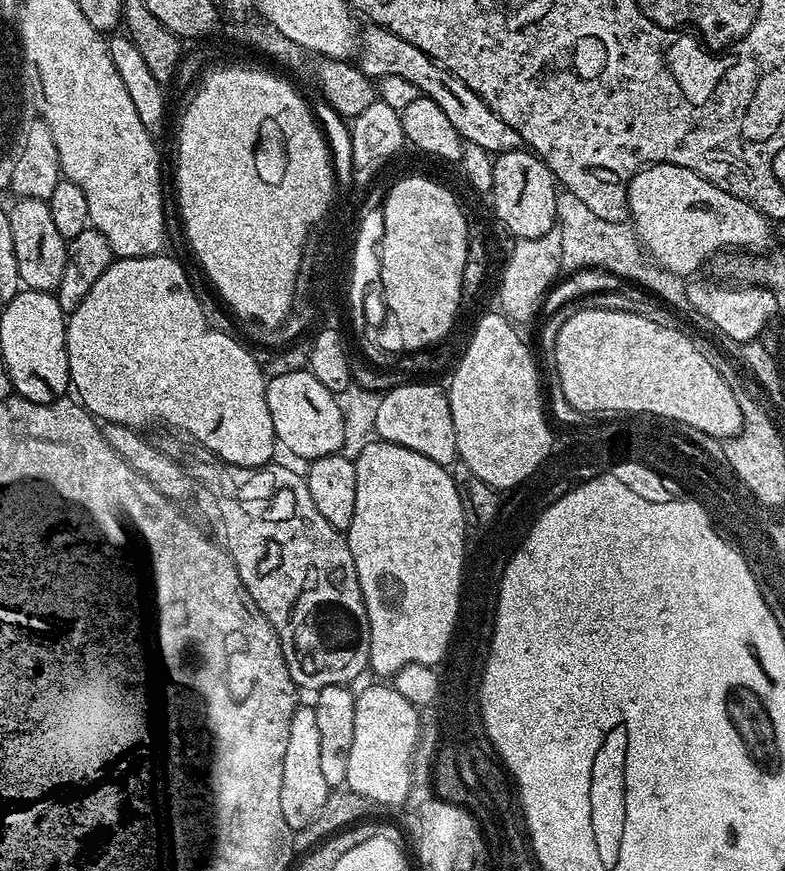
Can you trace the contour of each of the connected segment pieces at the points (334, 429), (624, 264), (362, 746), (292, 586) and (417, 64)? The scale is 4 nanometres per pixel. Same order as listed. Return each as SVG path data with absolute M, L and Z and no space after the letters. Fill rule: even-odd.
M310 371L294 374L278 374L267 381L266 406L270 406L270 418L274 421L274 434L281 449L289 448L304 462L323 456L334 456L343 446L343 420L338 410L336 393L326 390Z
M561 191L556 198L558 231L562 238L562 255L559 267L571 272L586 268L603 268L628 282L640 282L643 289L654 293L667 307L689 307L687 281L666 270L644 250L635 227L620 221L612 223L593 214L574 194Z
M376 682L356 692L354 706L354 738L350 742L350 758L346 758L347 791L362 794L385 806L403 805L412 789L412 755L419 740L417 705L406 702L395 686Z
M269 462L263 468L243 468L233 464L229 468L224 468L224 488L216 488L215 497L221 504L220 516L224 519L223 547L231 556L250 598L254 598L258 610L262 610L262 614L280 635L280 644L284 648L285 656L288 657L290 678L295 682L297 689L319 690L335 684L351 685L352 680L358 679L363 672L369 671L368 655L370 654L370 626L362 590L358 586L358 574L354 570L354 554L350 554L347 535L339 532L334 526L330 526L330 522L326 522L326 518L322 518L322 514L318 514L318 506L314 506L314 498L310 498L307 479L301 473L299 476L294 469L283 468L282 465L276 463Z
M369 23L362 32L362 47L358 52L358 66L367 76L379 78L381 76L397 76L406 78L406 82L414 82L414 86L419 89L421 96L428 96L438 104L439 109L450 118L450 122L456 128L460 139L464 144L482 146L482 150L499 154L509 152L521 147L522 141L518 130L513 130L511 126L506 126L462 78L458 78L450 70L446 70L430 54L418 50L418 46L410 46L406 38L398 38L390 30L381 28L379 24Z

